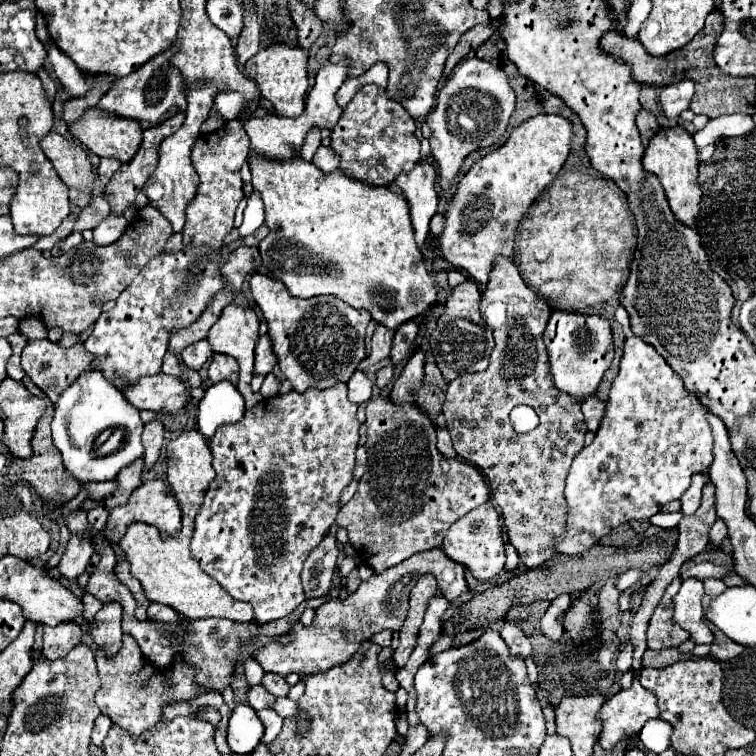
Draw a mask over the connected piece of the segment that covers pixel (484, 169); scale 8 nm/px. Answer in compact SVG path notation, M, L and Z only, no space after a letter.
M536 115L530 121L524 121L514 129L510 139L496 151L482 157L478 163L472 165L472 169L462 177L458 183L458 189L448 205L448 211L444 215L444 231L440 235L440 247L444 253L444 259L472 275L478 283L486 285L490 281L492 263L498 255L502 257L514 257L514 237L520 221L524 219L528 207L536 201L536 197L548 187L548 183L558 175L562 169L572 143L572 125L560 115Z

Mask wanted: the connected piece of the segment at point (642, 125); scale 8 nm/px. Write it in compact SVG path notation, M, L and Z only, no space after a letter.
M640 109L640 111L638 111L638 119L636 119L636 123L638 123L638 129L640 129L642 143L648 145L648 141L650 141L652 135L654 135L654 129L658 127L656 117L654 117L648 109Z

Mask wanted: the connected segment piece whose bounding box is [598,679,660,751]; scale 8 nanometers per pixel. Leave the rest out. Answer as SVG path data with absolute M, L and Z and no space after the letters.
M638 679L632 681L630 689L618 691L598 711L602 721L600 745L612 751L622 739L636 739L650 719L658 719L660 711L652 691L644 689Z

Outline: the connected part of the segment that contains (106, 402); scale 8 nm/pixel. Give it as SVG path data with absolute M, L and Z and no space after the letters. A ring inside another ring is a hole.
M92 371L88 375L80 375L68 391L64 391L54 405L54 421L52 421L52 441L62 453L66 469L108 469L108 481L112 481L120 469L132 465L136 459L142 457L142 431L144 423L140 419L140 411L132 407L122 393L112 387L100 371ZM106 429L122 429L124 431L124 445L118 451L100 457L94 449L96 437Z

